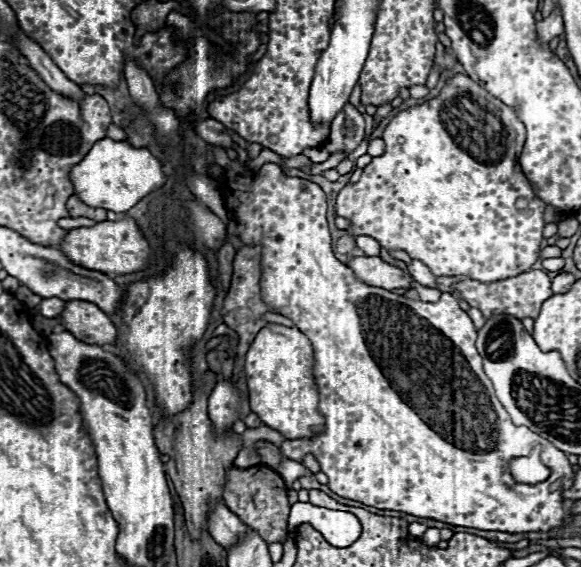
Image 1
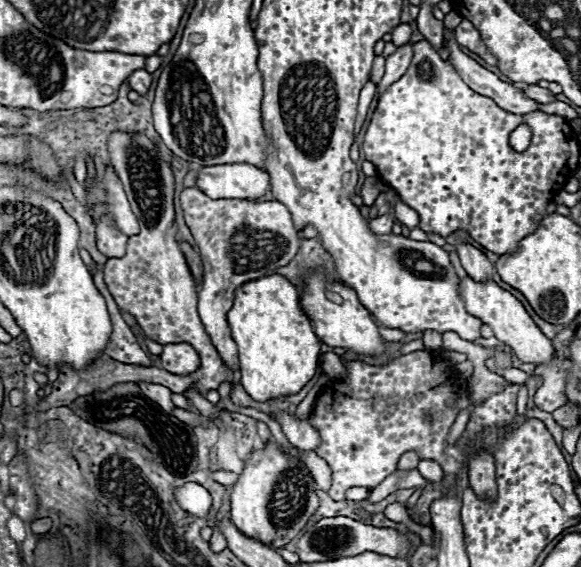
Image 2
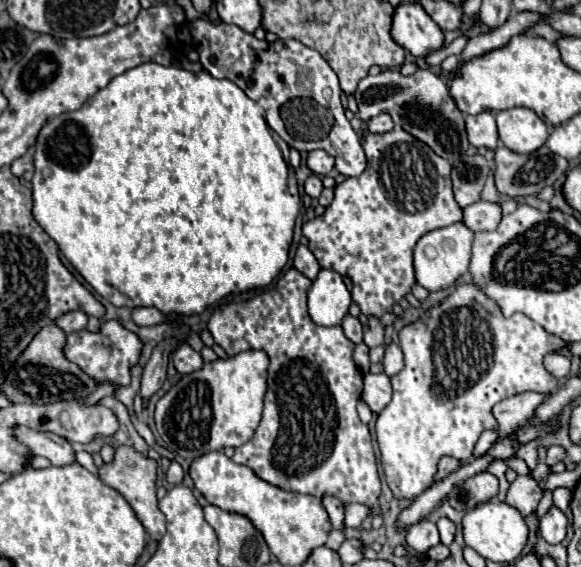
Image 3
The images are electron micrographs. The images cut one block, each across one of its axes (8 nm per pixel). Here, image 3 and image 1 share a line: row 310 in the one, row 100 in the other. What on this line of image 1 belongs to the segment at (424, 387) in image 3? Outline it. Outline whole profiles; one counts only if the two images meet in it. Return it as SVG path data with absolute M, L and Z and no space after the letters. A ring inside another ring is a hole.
M454 74L446 82L446 86L442 88L442 92L436 98L398 112L390 120L390 124L386 126L382 138L386 142L386 152L382 156L376 156L364 168L360 180L354 182L354 184L346 184L338 192L338 198L336 198L336 214L350 220L352 226L346 228L346 230L352 236L370 236L370 238L378 240L380 246L386 248L386 250L404 250L404 252L410 254L410 258L424 262L436 276L468 276L468 278L478 280L478 282L494 282L494 280L502 280L502 278L508 278L508 276L518 276L518 274L530 270L530 266L540 256L542 230L544 230L546 222L544 222L544 202L540 202L532 194L532 186L530 186L528 178L524 178L524 174L520 174L518 156L520 156L520 150L522 150L524 140L526 140L526 128L520 122L514 108L504 106L504 102L500 102L498 98L488 94L482 86L478 86L466 74Z

